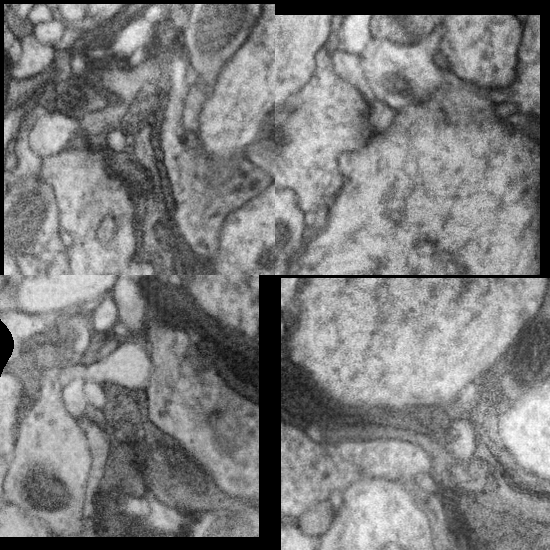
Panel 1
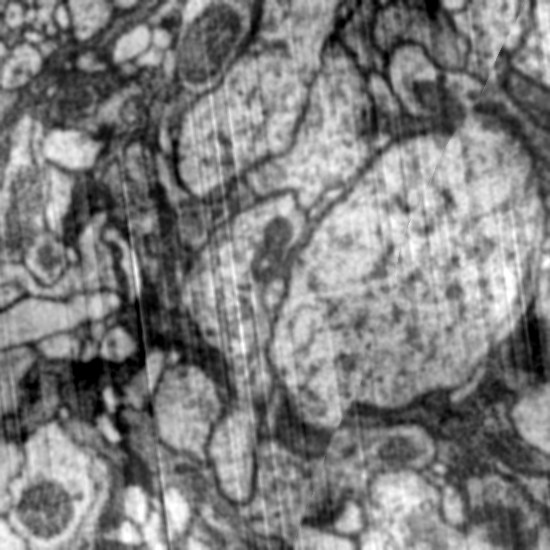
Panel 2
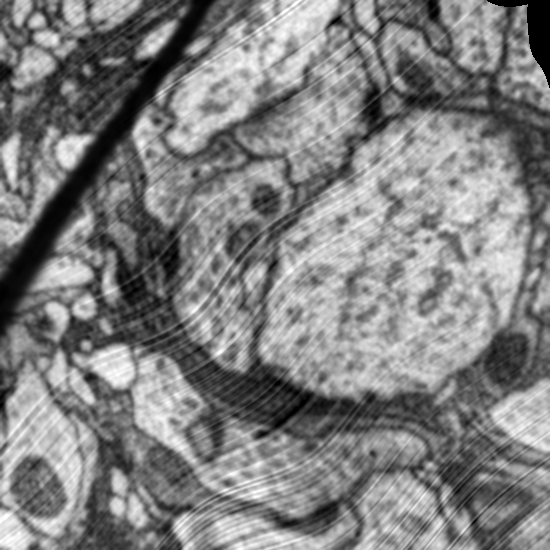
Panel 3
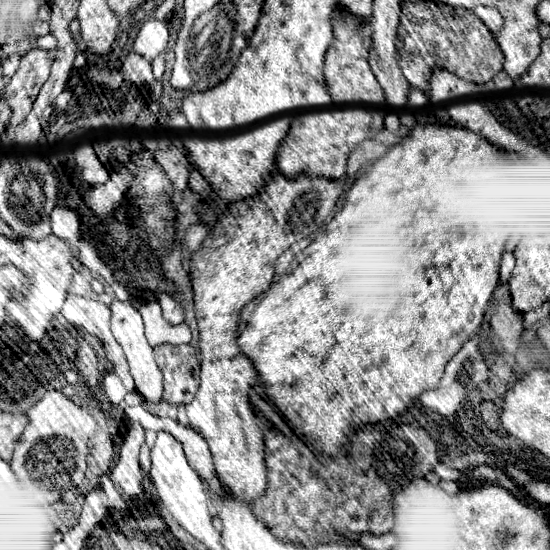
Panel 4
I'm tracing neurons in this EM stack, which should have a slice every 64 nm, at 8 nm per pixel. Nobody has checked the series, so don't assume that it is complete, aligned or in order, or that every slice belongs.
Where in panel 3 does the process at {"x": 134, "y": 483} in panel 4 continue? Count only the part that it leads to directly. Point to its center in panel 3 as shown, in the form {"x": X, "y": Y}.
{"x": 120, "y": 482}

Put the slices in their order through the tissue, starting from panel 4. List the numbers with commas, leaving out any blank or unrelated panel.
4, 2, 3, 1

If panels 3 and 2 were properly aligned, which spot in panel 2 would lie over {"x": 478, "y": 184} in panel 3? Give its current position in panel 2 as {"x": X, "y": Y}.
{"x": 496, "y": 170}

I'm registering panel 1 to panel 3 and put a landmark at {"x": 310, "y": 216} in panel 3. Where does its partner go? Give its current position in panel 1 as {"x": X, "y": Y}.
{"x": 320, "y": 238}

